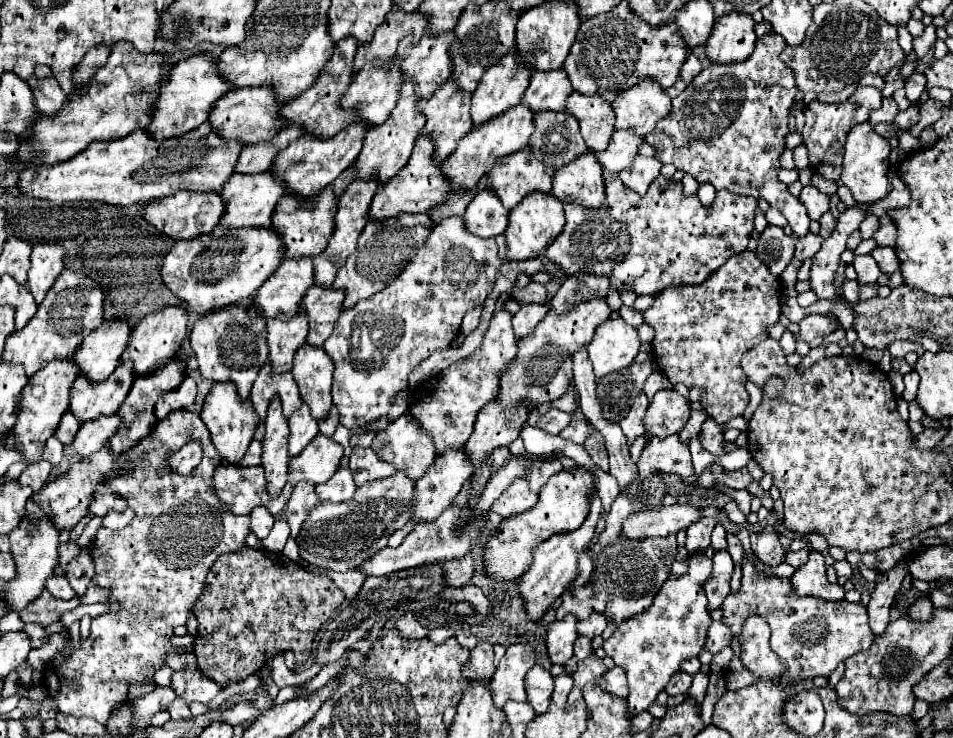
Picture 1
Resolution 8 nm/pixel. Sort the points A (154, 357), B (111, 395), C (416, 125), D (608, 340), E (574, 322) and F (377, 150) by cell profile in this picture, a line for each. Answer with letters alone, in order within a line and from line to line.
A
B
C F
D
E

